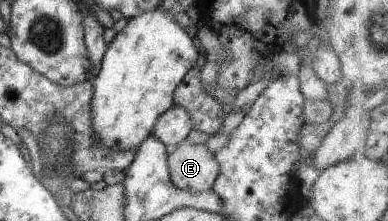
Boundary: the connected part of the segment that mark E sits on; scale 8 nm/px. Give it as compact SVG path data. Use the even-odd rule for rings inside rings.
M179 144L167 154L166 164L170 182L191 193L212 189L219 173L214 155L203 144Z

